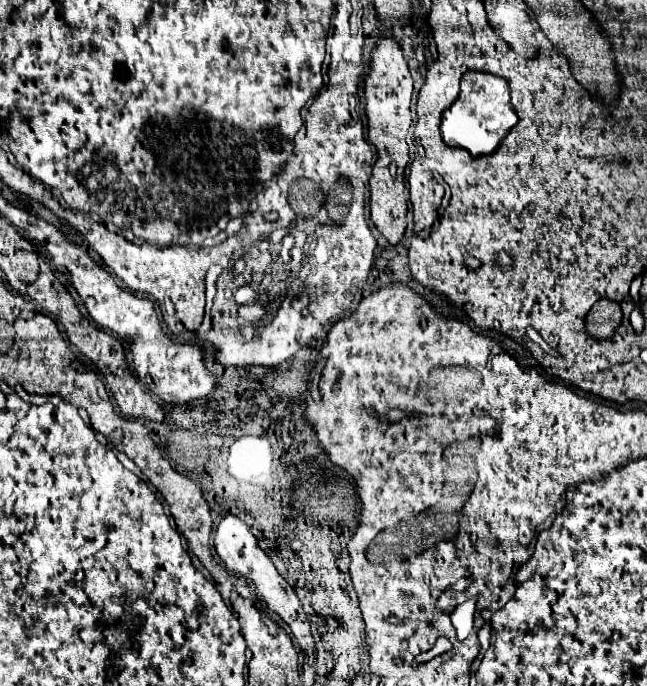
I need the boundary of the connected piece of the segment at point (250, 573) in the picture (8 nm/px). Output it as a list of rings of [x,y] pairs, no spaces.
[[[227,514],[219,526],[217,526],[217,534],[215,534],[215,550],[219,554],[219,558],[223,560],[223,564],[227,566],[227,570],[233,570],[249,580],[253,580],[257,592],[261,594],[261,598],[267,602],[267,606],[277,612],[291,628],[293,636],[297,638],[299,646],[309,646],[309,620],[301,608],[301,602],[297,598],[297,594],[291,590],[291,586],[285,582],[285,578],[277,572],[277,568],[273,566],[273,562],[267,558],[265,552],[261,552],[261,548],[257,546],[255,536],[249,532],[249,528],[245,526],[245,522],[241,522],[239,518]]]

